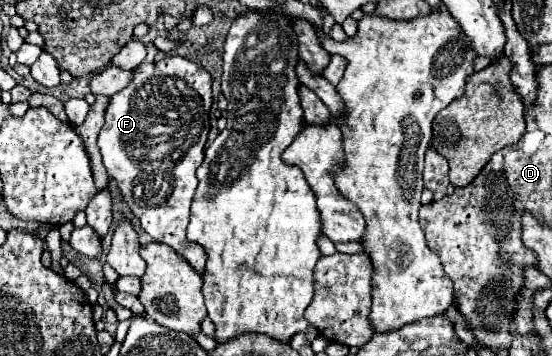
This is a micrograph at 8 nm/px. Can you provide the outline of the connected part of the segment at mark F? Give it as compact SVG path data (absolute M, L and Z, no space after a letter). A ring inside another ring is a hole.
M167 56L167 58L163 58L163 60L159 62L142 62L134 69L133 82L131 82L127 88L123 88L121 92L117 92L117 94L111 96L109 106L107 106L107 112L105 112L105 124L103 124L101 132L99 132L99 150L101 150L101 154L103 154L103 164L105 164L107 172L109 172L109 178L113 178L113 180L117 182L117 186L119 186L119 190L121 190L121 194L123 194L123 200L127 202L127 206L131 208L131 212L139 218L141 228L143 228L155 242L161 242L161 244L167 244L167 246L175 248L199 274L205 272L205 252L203 252L201 246L197 246L195 242L189 242L189 240L187 240L185 228L187 228L187 222L189 222L191 198L193 198L193 194L195 194L195 190L197 190L197 184L199 184L199 182L197 182L197 176L195 176L195 170L197 170L199 164L203 162L203 150L205 150L205 142L207 142L207 134L209 134L209 110L211 110L211 104L213 104L213 96L211 96L211 74L209 74L205 68L201 68L199 64L195 64L195 62L191 62L191 60L185 60L185 58L181 58L181 56ZM161 76L163 76L163 90L157 92L157 94L155 94L155 92L153 92L153 94L143 94L147 88L151 88L151 86L143 86L143 84L153 78L153 84L157 82L157 86L159 86L159 78L161 78Z

